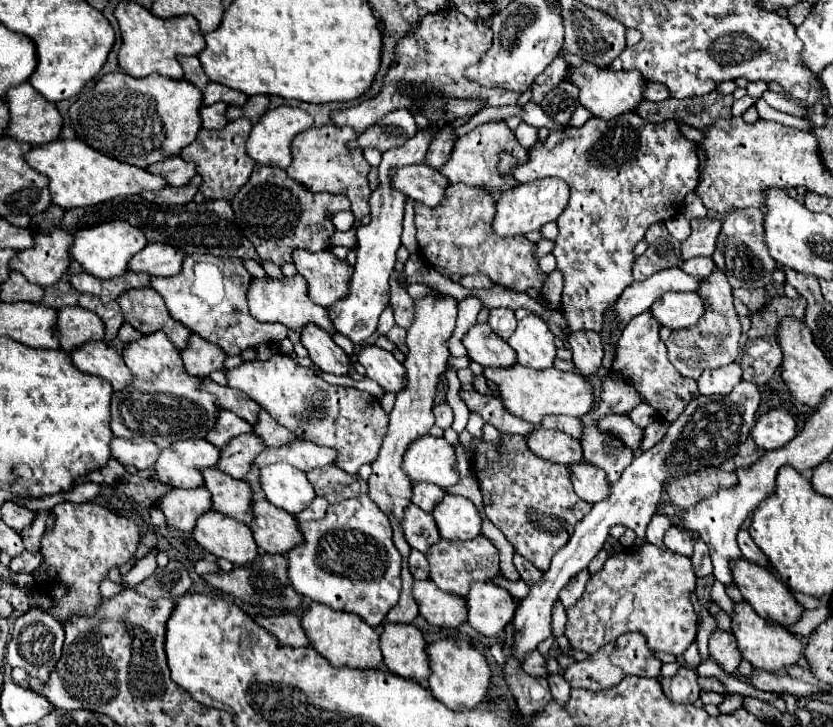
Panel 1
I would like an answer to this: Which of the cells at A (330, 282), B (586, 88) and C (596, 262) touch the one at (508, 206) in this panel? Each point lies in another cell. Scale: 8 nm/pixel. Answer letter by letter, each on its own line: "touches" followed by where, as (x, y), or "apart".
A: apart
B: apart
C: touches (561, 180)

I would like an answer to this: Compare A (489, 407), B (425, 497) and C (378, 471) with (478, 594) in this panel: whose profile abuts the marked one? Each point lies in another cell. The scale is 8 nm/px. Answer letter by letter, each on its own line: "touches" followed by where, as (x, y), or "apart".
A: apart
B: apart
C: apart

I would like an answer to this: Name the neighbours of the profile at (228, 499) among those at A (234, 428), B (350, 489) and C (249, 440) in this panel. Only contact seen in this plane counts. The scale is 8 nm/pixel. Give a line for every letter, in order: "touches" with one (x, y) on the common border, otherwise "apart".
A: apart
B: apart
C: touches (228, 474)

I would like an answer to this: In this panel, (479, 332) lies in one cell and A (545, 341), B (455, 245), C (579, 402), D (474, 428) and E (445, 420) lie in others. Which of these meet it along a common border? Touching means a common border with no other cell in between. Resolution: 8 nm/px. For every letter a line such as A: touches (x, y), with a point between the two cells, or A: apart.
A: touches (513, 350)
B: apart
C: touches (501, 366)
D: apart
E: apart

